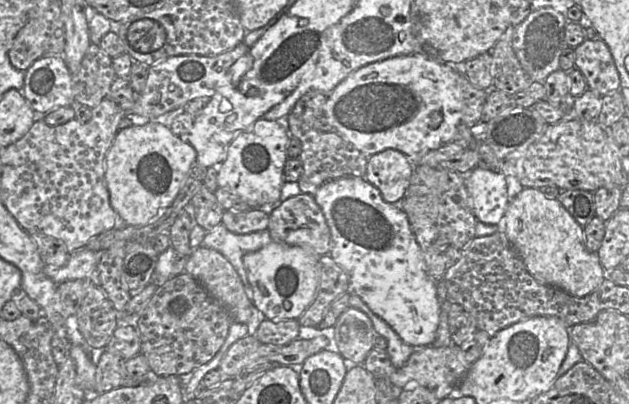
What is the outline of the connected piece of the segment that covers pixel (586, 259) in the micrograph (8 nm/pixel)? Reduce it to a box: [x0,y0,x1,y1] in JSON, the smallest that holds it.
[503,188,605,297]

